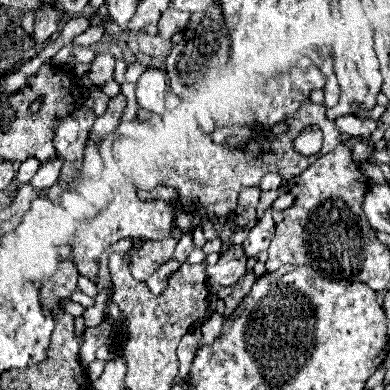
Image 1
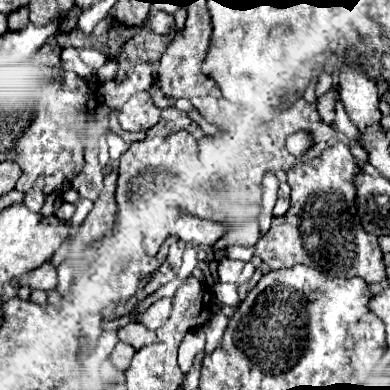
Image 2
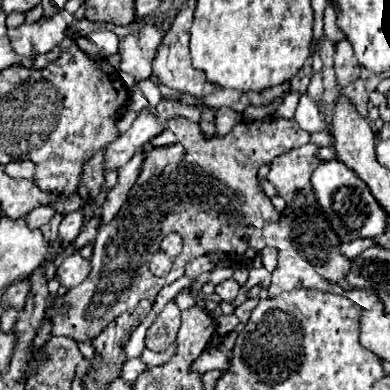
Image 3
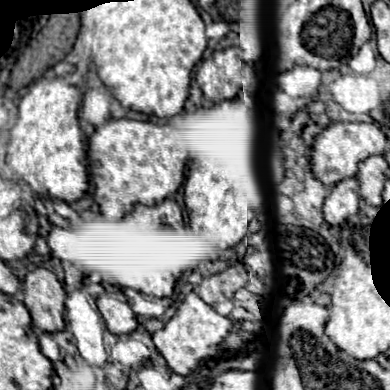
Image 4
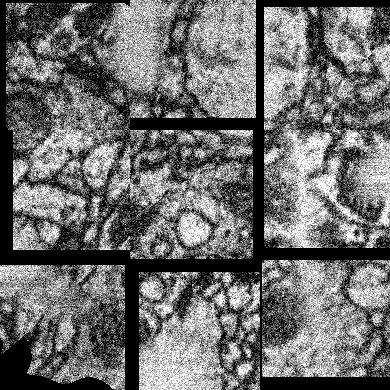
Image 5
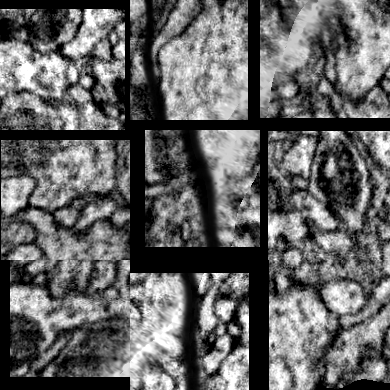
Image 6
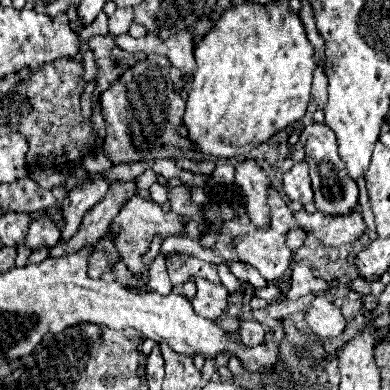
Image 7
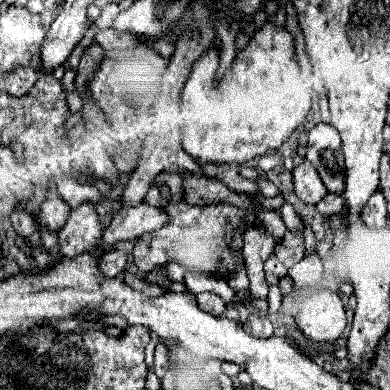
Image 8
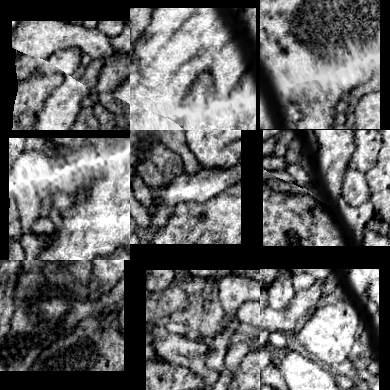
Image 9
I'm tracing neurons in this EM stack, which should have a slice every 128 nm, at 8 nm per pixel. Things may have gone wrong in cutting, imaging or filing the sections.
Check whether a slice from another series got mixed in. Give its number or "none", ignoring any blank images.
4

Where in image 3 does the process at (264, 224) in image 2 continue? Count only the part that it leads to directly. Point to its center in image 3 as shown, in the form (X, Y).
(269, 257)

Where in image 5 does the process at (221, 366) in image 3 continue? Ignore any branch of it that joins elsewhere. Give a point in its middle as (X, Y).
(244, 370)

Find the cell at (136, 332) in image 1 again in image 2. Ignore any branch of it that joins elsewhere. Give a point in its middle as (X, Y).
(155, 381)

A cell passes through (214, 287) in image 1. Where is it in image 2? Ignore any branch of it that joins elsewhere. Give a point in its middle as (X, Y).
(229, 270)

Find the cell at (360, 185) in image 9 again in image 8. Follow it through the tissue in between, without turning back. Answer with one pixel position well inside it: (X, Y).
(375, 216)

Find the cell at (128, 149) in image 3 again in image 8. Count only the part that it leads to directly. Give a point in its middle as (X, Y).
(82, 235)

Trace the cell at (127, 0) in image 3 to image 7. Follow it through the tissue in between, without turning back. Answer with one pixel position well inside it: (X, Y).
(111, 62)

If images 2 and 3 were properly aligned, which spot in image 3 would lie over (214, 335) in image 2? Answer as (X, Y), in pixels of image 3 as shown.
(216, 353)

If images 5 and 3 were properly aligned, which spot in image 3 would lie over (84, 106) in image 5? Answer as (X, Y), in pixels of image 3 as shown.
(98, 93)

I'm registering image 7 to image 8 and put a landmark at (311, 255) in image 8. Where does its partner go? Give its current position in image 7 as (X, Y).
(304, 257)

